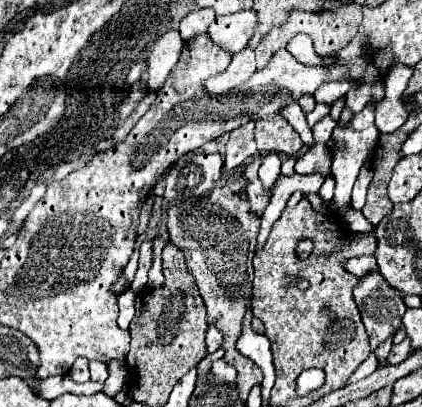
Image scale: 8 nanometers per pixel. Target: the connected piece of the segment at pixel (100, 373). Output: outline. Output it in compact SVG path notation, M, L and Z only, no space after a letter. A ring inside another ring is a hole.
M89 361L90 380L94 382L104 382L108 377L108 369L101 361Z

